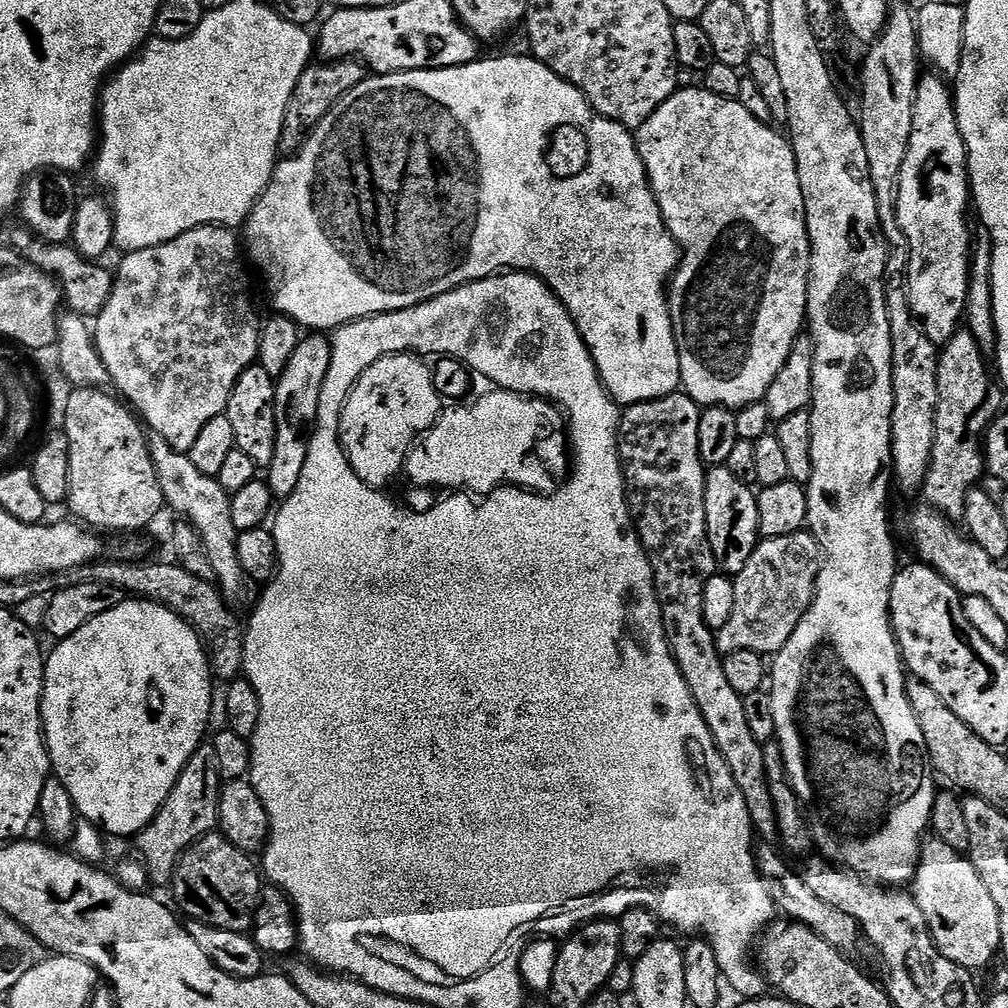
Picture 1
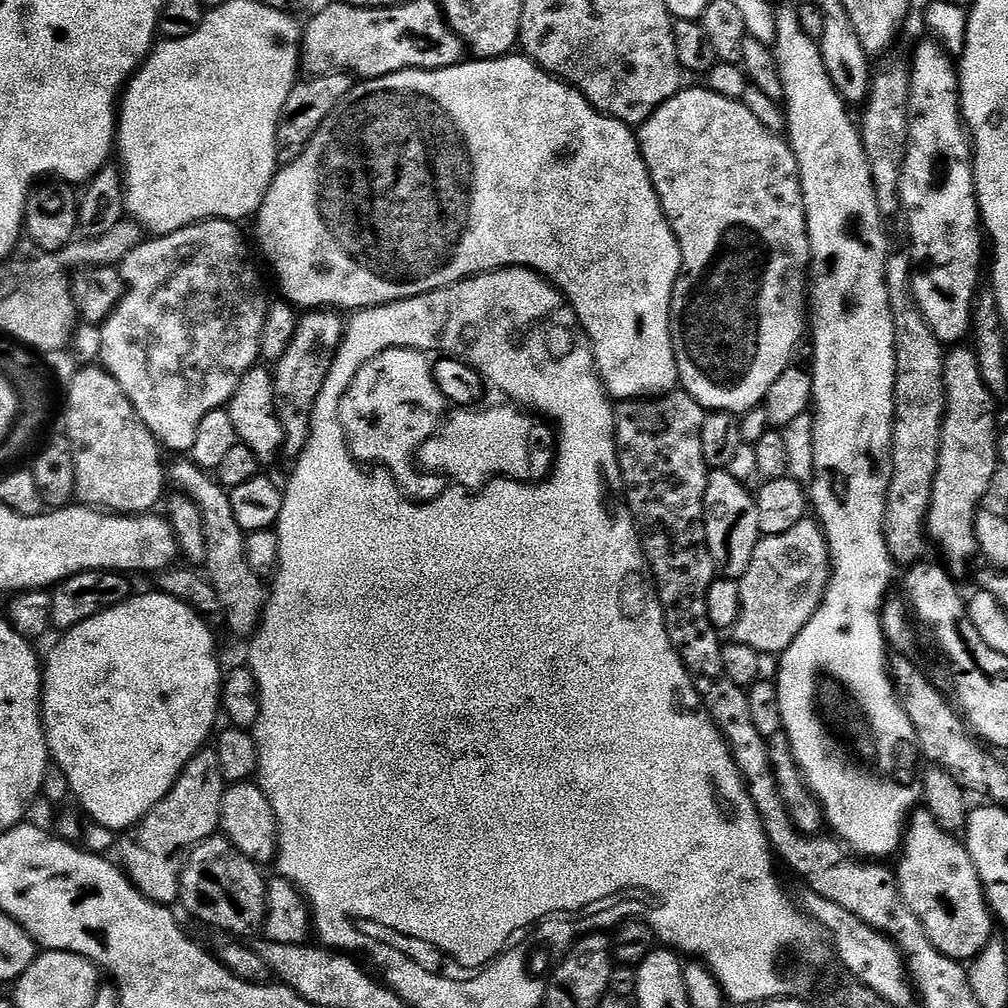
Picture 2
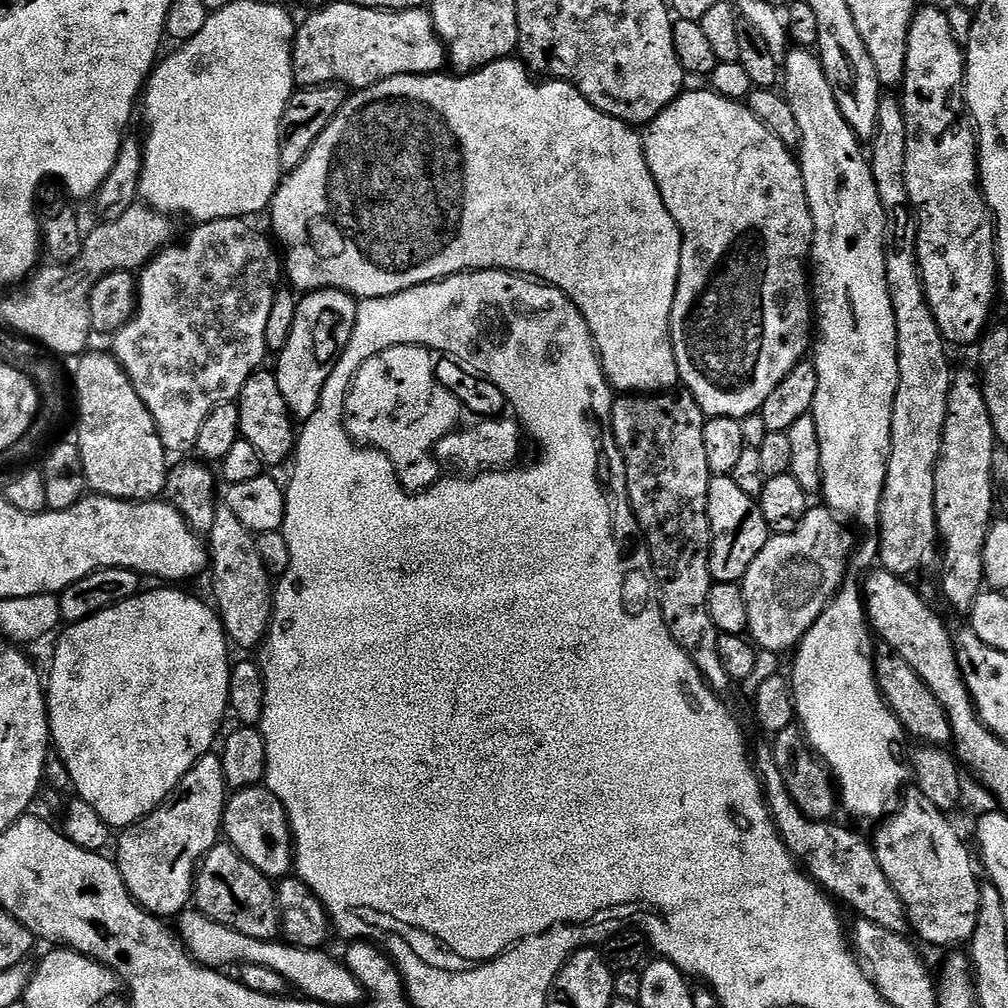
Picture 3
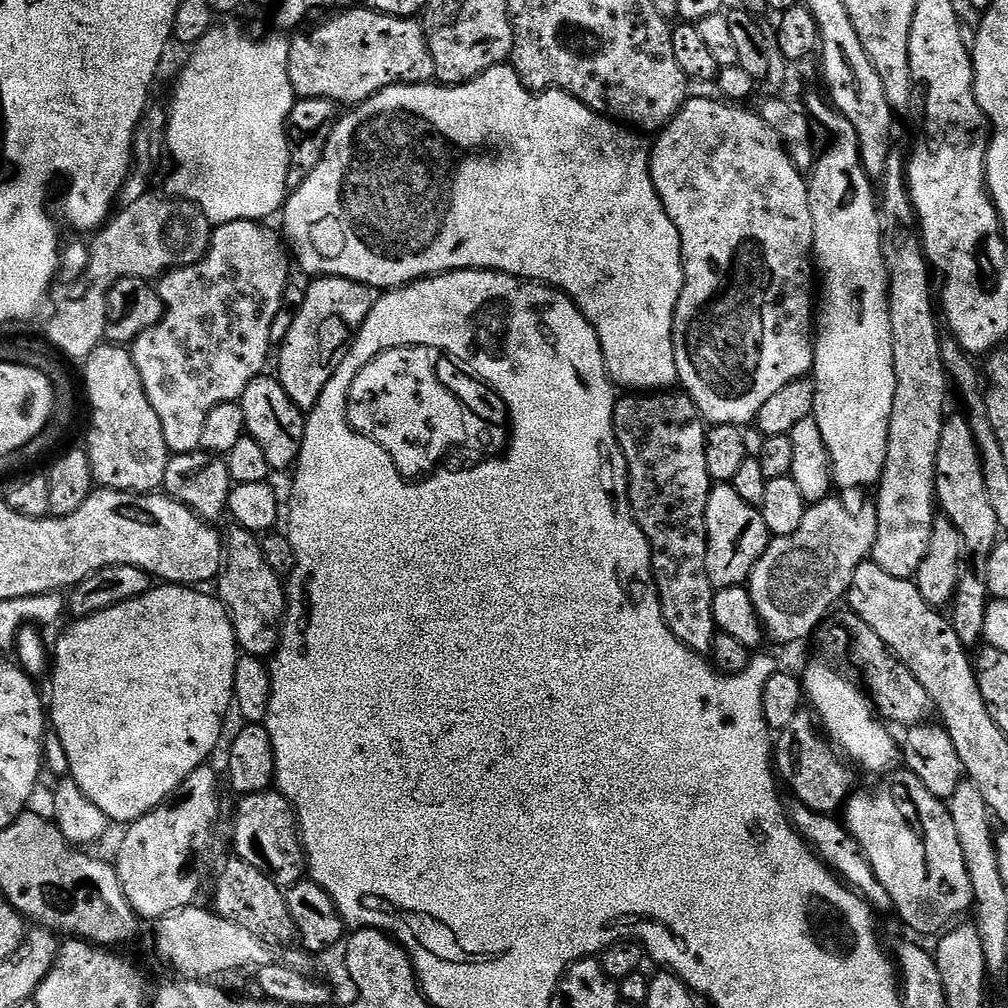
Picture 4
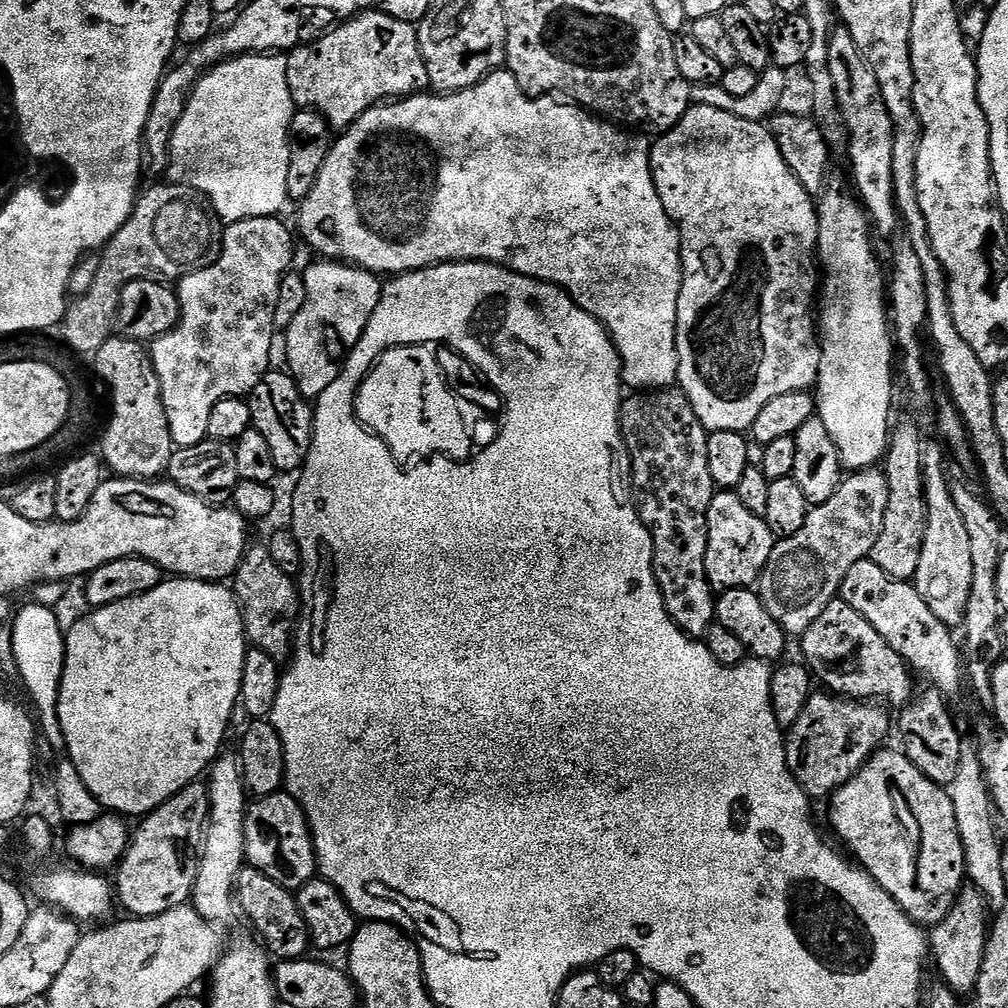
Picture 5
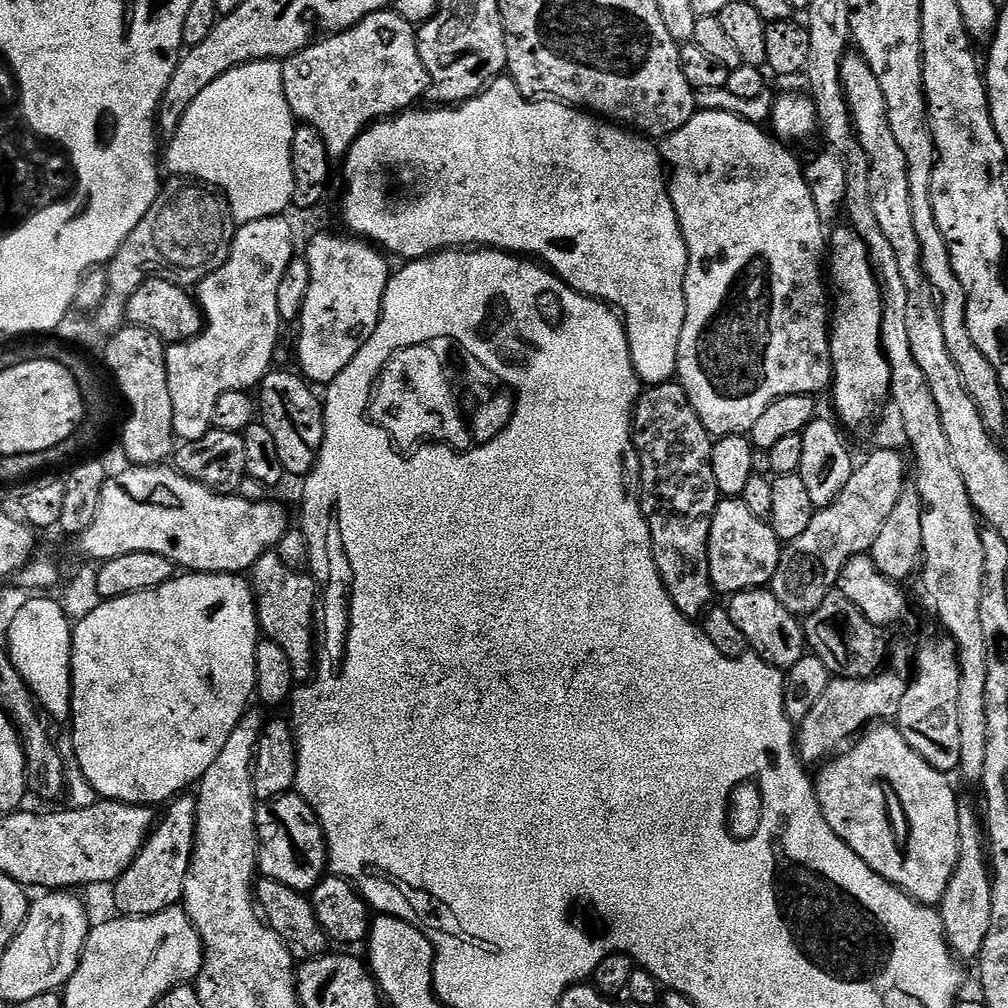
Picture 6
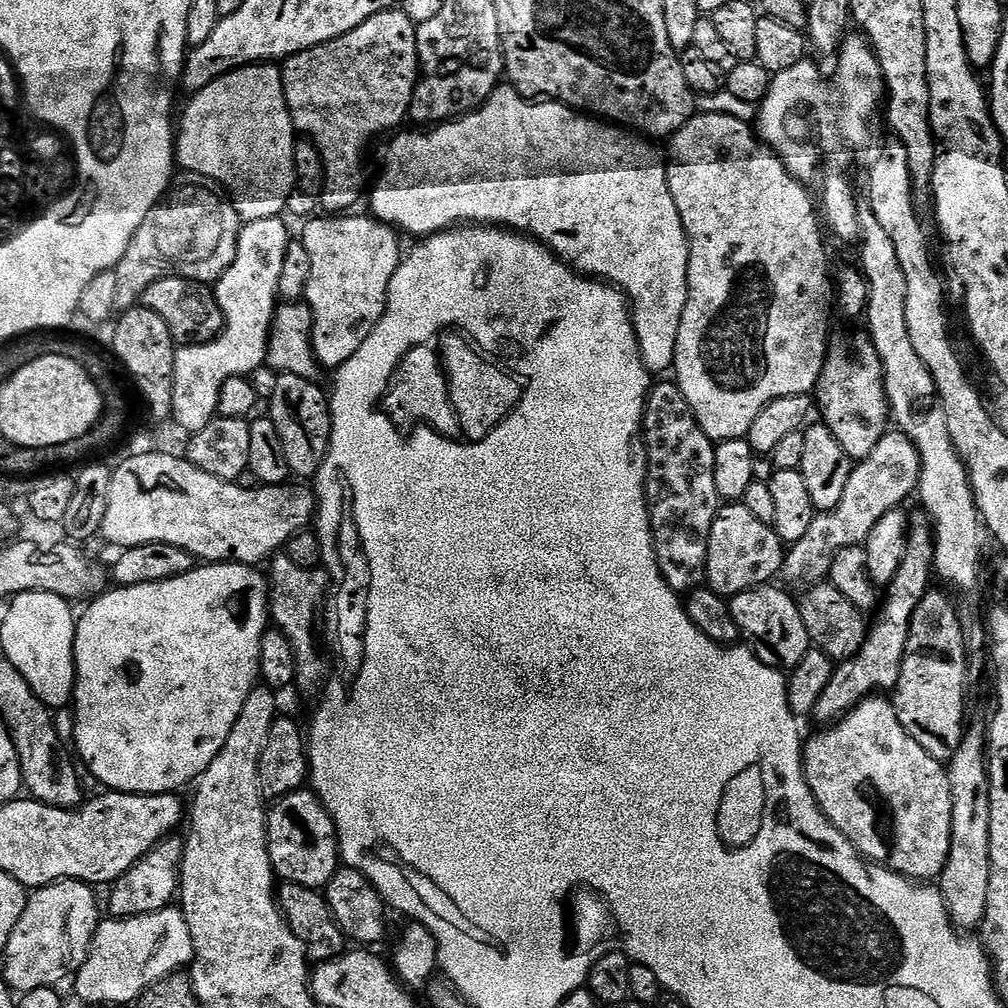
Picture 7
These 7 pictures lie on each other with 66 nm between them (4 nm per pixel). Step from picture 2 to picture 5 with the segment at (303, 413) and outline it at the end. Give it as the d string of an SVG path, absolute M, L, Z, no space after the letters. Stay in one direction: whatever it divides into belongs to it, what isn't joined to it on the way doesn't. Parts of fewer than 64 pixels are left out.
M320 258L302 275L306 282L306 302L298 318L283 333L287 371L303 396L318 398L334 378L338 378L342 361L354 350L366 330L380 301L382 280L377 273L357 268L351 262Z

